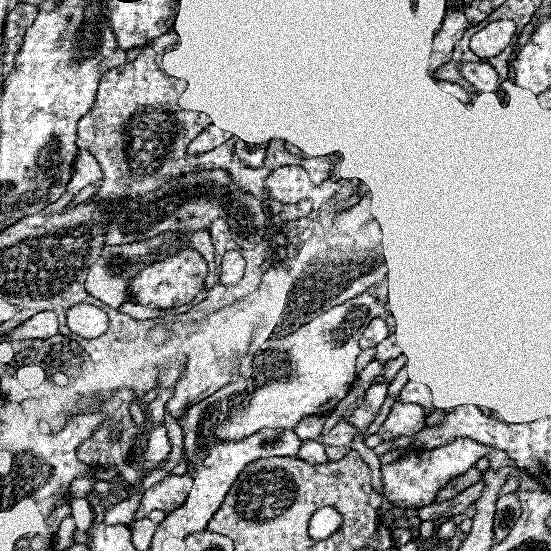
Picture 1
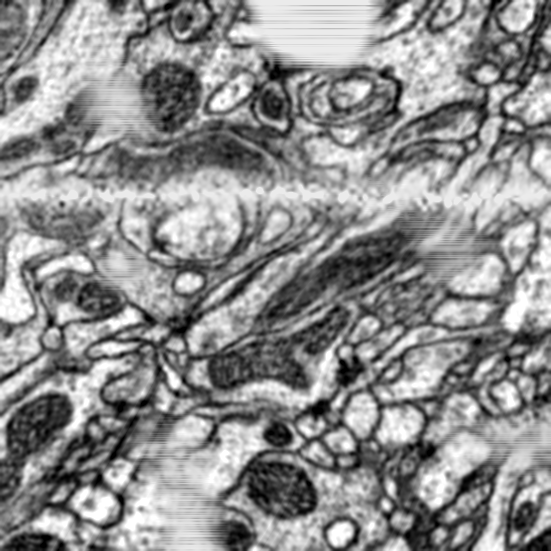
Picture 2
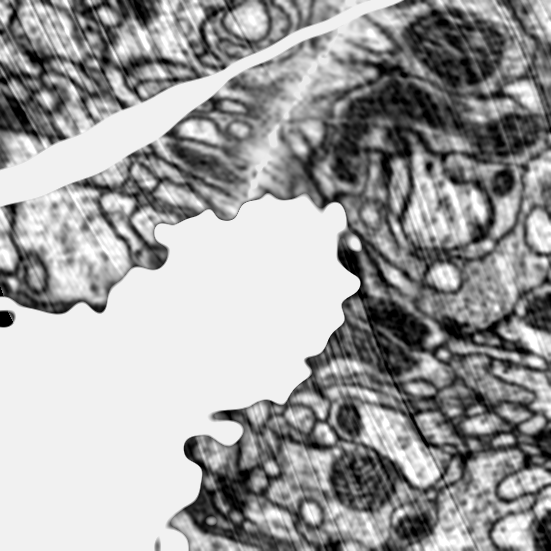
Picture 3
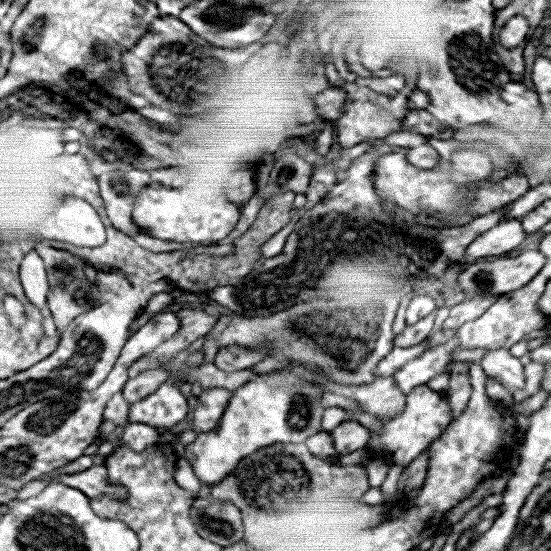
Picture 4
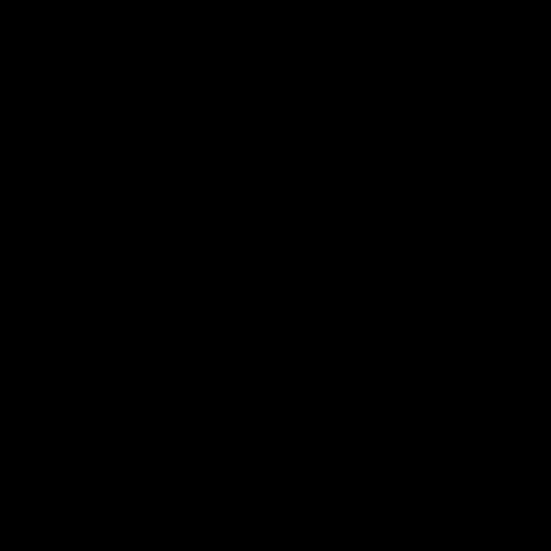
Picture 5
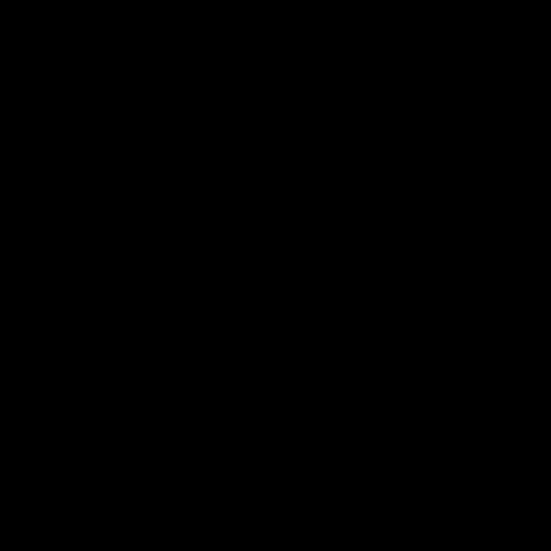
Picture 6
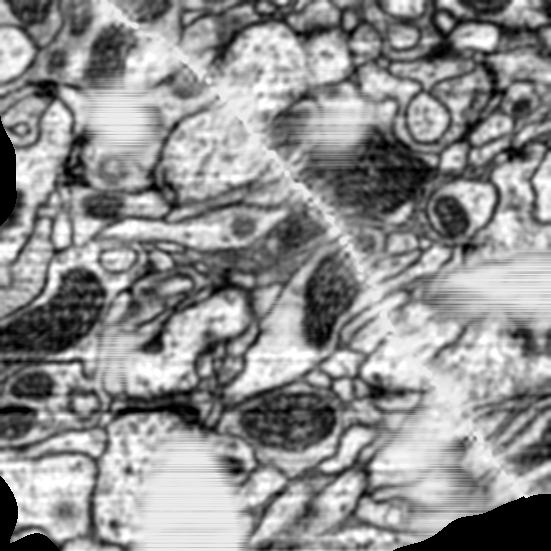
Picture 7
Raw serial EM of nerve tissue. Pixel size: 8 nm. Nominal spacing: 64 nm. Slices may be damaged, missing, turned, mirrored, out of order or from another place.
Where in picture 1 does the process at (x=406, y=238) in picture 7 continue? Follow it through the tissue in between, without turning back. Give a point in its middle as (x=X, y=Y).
(x=378, y=331)

